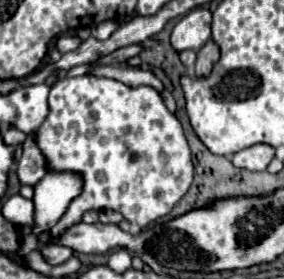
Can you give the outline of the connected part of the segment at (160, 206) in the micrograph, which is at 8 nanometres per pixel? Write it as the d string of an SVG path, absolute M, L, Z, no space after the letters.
M96 76L62 78L52 86L48 102L50 114L36 132L38 146L46 156L48 168L78 172L84 176L84 192L72 202L72 208L68 208L64 218L50 230L52 238L58 238L70 226L82 222L82 216L88 210L114 210L120 212L132 226L144 228L150 222L164 218L188 192L194 174L190 148L182 132L182 124L166 108L162 96L154 88L128 88L118 80Z

